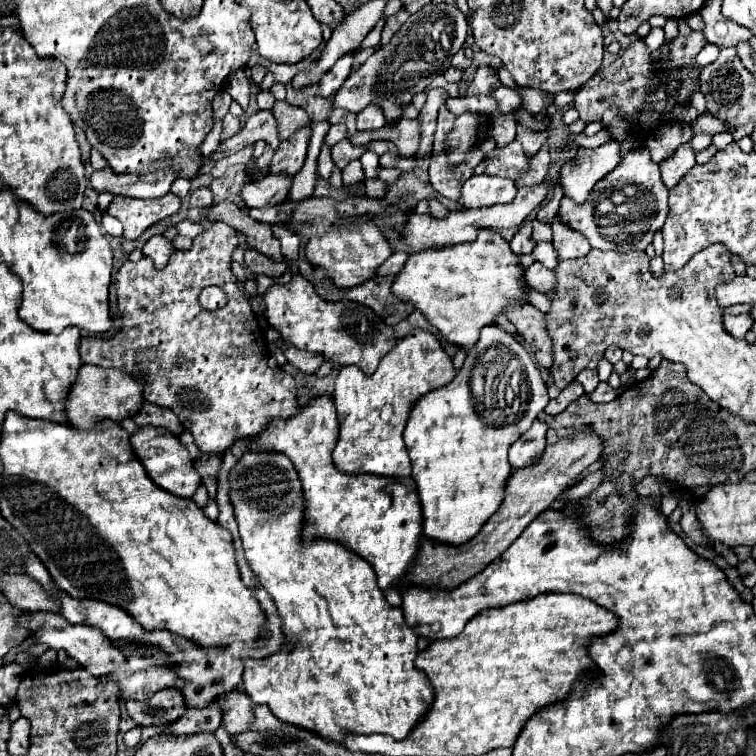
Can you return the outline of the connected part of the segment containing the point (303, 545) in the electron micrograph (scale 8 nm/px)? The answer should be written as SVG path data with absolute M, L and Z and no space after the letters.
M247 449L235 463L235 467L229 473L229 501L233 505L233 513L239 525L239 535L243 541L243 551L245 551L245 559L251 567L251 571L259 577L261 585L265 587L265 591L273 597L275 605L277 605L277 613L279 619L283 623L281 631L285 633L285 643L293 643L291 651L279 651L271 657L265 659L245 659L243 667L243 687L247 691L247 695L251 697L253 703L263 703L267 705L275 717L309 729L325 739L333 739L337 743L343 741L343 733L351 731L357 735L371 735L371 733L385 733L391 737L397 737L399 741L407 737L407 733L415 727L415 723L425 715L425 711L431 707L431 699L433 699L433 687L427 679L427 675L423 675L423 671L415 669L413 661L417 655L417 635L411 631L411 627L407 627L403 613L399 607L393 607L385 601L383 591L377 585L377 577L375 571L371 567L371 563L367 563L361 555L355 555L353 551L349 551L347 547L335 543L333 539L313 539L313 541L305 541L303 539L303 527L305 527L305 515L303 515L303 489L301 489L301 481L297 477L295 467L291 465L289 457L283 453L267 453L267 451L251 451Z

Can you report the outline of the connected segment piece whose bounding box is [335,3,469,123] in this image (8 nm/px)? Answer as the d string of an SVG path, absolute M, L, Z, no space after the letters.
M429 3L417 13L409 15L403 27L395 33L395 37L375 51L357 71L351 75L335 95L335 107L343 107L351 113L361 111L369 103L377 103L383 107L387 123L393 123L401 117L399 105L411 103L411 97L437 77L443 75L451 67L453 55L461 49L467 37L469 23L465 15L455 5L447 3Z

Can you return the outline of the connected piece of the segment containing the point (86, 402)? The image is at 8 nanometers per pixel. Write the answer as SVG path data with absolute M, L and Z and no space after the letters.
M83 365L79 369L77 381L69 389L65 397L65 415L71 425L91 429L101 419L113 419L123 421L127 417L133 417L143 403L143 383L131 377L129 373L123 373L121 369L105 369L97 365Z

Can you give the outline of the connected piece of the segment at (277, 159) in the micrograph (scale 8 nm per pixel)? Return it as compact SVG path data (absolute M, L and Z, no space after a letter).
M305 125L305 127L297 129L287 141L281 141L279 149L273 155L269 171L271 173L295 175L303 167L303 163L305 163L309 139L311 139L311 127Z

